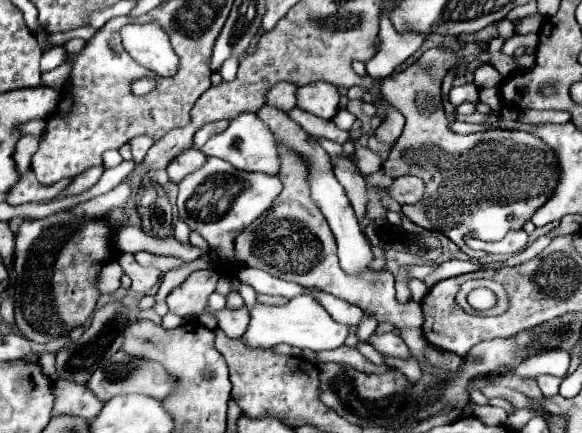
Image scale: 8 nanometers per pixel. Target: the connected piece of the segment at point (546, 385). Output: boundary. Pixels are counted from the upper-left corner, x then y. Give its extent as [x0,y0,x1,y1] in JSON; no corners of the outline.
[537,375,561,397]

